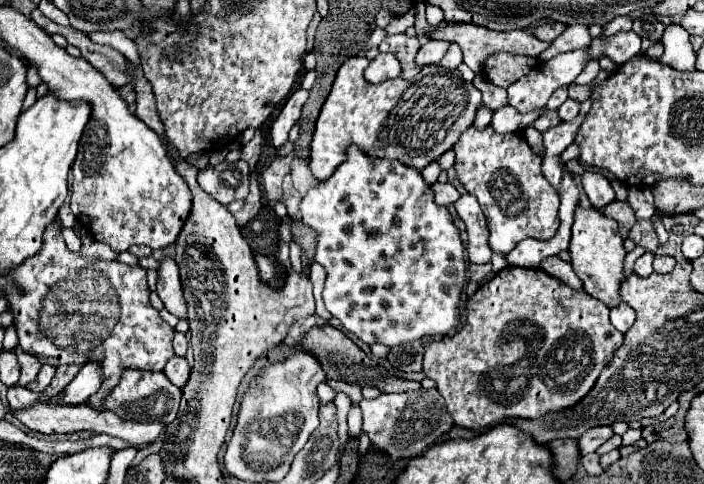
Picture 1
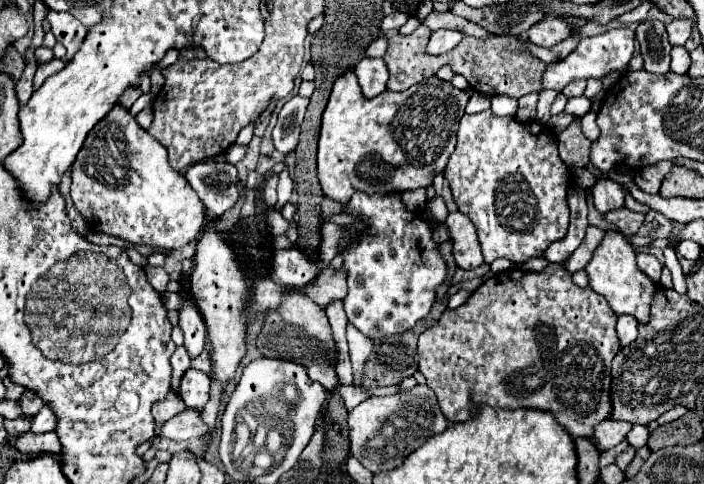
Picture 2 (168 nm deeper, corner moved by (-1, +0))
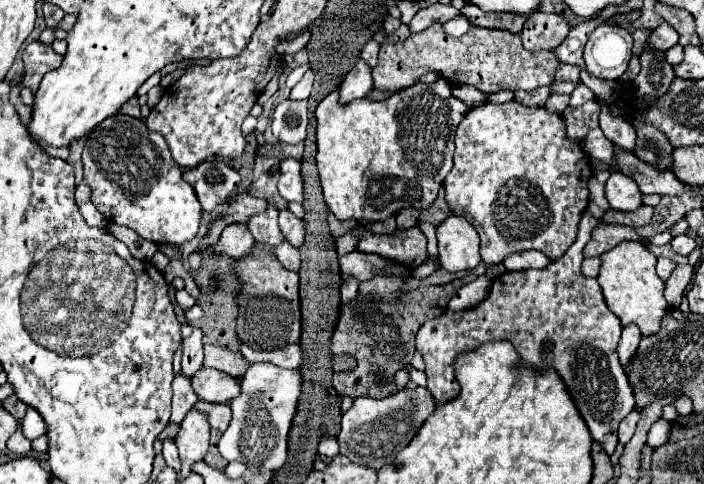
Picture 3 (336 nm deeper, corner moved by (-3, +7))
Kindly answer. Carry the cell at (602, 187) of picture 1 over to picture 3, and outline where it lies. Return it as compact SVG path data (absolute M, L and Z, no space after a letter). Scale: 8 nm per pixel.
M612 172L608 178L606 198L610 202L610 208L622 212L632 212L642 206L642 192L638 190L638 184L620 172Z

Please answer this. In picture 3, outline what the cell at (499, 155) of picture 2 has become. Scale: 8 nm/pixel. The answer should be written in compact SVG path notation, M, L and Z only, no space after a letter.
M516 100L506 102L506 104L492 104L486 102L478 108L468 110L468 114L462 118L462 122L456 128L456 136L454 136L454 168L450 170L450 174L444 178L444 192L446 192L446 202L452 210L452 214L456 216L464 216L478 232L480 236L480 256L486 264L500 264L504 262L506 256L514 254L514 252L526 252L526 250L538 250L542 254L546 254L550 260L560 258L576 240L576 232L578 232L578 222L582 218L582 212L586 212L588 206L588 180L593 175L591 168L591 160L586 156L586 152L580 148L580 142L568 138L566 134L566 124L562 120L560 114L552 114L546 108L536 108L536 106L522 106Z

